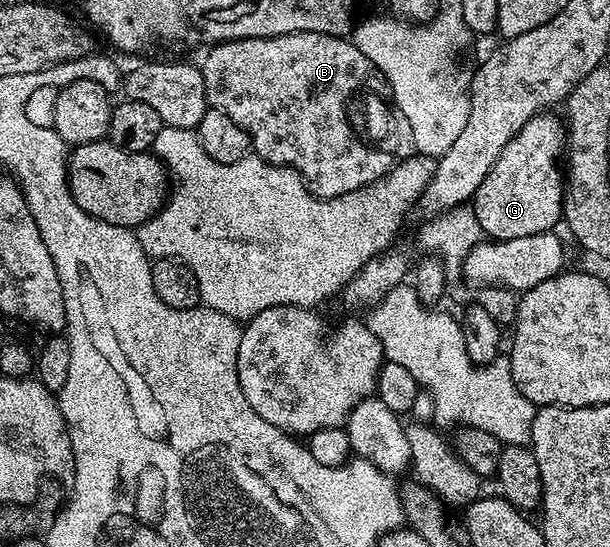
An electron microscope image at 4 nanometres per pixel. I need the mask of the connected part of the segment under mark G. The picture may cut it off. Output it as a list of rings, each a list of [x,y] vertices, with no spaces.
[[[542,114],[531,118],[507,146],[503,146],[503,154],[495,158],[495,166],[483,178],[479,190],[473,195],[471,207],[479,222],[482,233],[490,241],[510,240],[511,238],[527,238],[527,234],[552,232],[563,220],[563,205],[565,202],[565,184],[563,183],[563,168],[557,165],[557,159],[563,156],[563,141],[567,136],[567,128],[557,116]]]

